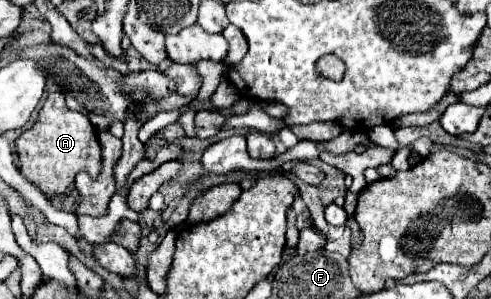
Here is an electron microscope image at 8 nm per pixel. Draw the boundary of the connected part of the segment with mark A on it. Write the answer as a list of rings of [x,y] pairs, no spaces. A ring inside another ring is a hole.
[[[50,93],[50,97],[46,97],[34,127],[16,139],[16,151],[20,157],[20,173],[48,197],[64,195],[80,171],[86,171],[92,179],[96,179],[102,165],[96,129],[82,113],[66,107],[62,93]]]

